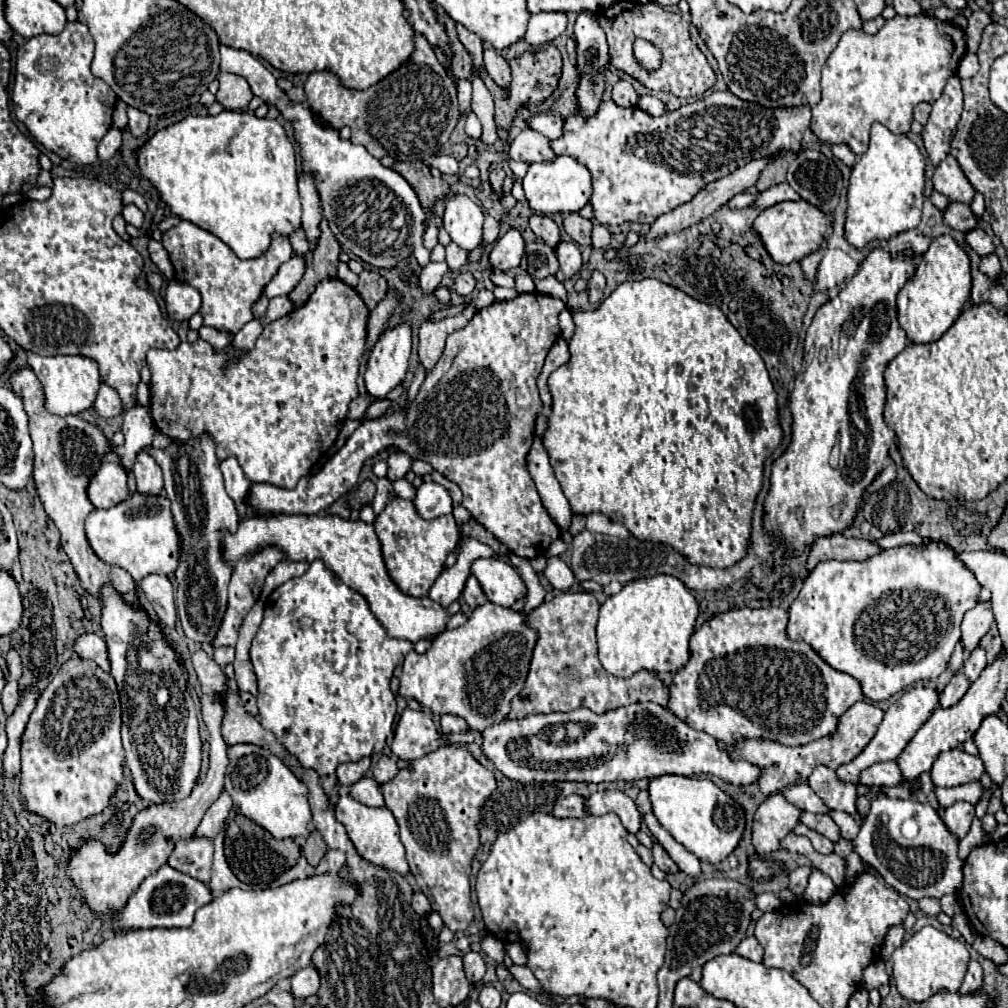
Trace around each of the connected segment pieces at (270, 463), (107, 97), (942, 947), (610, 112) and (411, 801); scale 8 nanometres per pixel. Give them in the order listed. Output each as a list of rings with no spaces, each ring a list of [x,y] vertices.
[[[325,278],[317,284],[309,300],[287,316],[263,328],[255,348],[241,360],[229,362],[229,346],[215,352],[207,342],[181,342],[175,350],[149,350],[151,370],[151,414],[155,428],[169,438],[189,440],[209,432],[217,444],[217,458],[235,456],[251,482],[267,482],[279,488],[295,488],[311,466],[325,454],[345,418],[353,398],[357,398],[359,362],[365,352],[369,310],[361,296],[339,278]]]
[[[67,22],[61,34],[33,36],[17,50],[13,112],[17,120],[27,126],[29,134],[39,144],[43,144],[47,150],[71,162],[95,162],[97,160],[97,144],[111,128],[111,114],[117,102],[115,92],[111,92],[111,88],[103,84],[103,80],[99,80],[91,72],[93,50],[95,50],[95,42],[83,22]]]
[[[925,926],[893,952],[891,964],[893,964],[893,978],[899,994],[909,1002],[923,1002],[931,998],[935,992],[959,990],[963,976],[967,972],[969,950],[963,942],[947,936],[945,932],[933,926]]]
[[[731,90],[711,92],[695,102],[683,104],[679,110],[665,112],[659,118],[649,116],[637,106],[619,108],[609,98],[603,100],[597,114],[587,122],[573,112],[573,116],[565,122],[565,134],[551,142],[551,148],[557,154],[575,156],[591,172],[591,204],[595,220],[609,226],[619,226],[623,222],[653,224],[661,214],[691,202],[693,196],[711,180],[719,180],[719,176],[727,176],[751,160],[799,154],[803,132],[809,128],[809,122],[811,108],[763,108],[761,104],[739,100]]]
[[[439,746],[435,752],[431,752],[431,754],[423,756],[423,758],[419,758],[419,760],[413,760],[413,762],[409,764],[409,768],[399,770],[397,776],[391,778],[389,782],[379,784],[379,790],[383,792],[383,798],[385,798],[385,808],[389,808],[389,810],[393,812],[393,816],[395,816],[395,820],[397,820],[397,824],[399,824],[401,842],[403,842],[403,846],[405,846],[405,850],[407,850],[407,860],[409,860],[409,866],[411,866],[411,874],[415,876],[415,880],[417,880],[419,888],[423,890],[423,894],[429,898],[433,910],[443,918],[445,926],[447,926],[449,930],[453,930],[453,932],[465,930],[465,928],[471,924],[471,920],[473,920],[471,888],[469,888],[471,862],[473,862],[473,856],[475,856],[477,850],[479,850],[479,820],[481,820],[481,810],[483,810],[483,804],[487,802],[487,798],[495,792],[495,788],[497,788],[497,780],[495,780],[493,772],[487,770],[483,764],[479,764],[479,762],[473,758],[473,754],[471,754],[469,750],[463,750],[463,748],[459,748],[459,746]]]

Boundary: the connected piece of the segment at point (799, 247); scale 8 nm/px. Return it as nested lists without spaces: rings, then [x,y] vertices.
[[[805,200],[797,202],[779,202],[775,206],[769,206],[759,212],[755,218],[755,232],[759,232],[759,238],[763,240],[763,246],[767,248],[769,256],[777,264],[789,264],[795,260],[805,258],[807,254],[819,250],[825,232],[829,230],[827,214],[823,214],[819,208],[807,204]]]

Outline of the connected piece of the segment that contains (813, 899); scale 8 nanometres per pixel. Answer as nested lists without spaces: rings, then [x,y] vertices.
[[[815,870],[809,876],[809,884],[801,898],[809,904],[825,904],[835,894],[835,890],[837,890],[837,886],[833,884],[833,880],[827,874],[823,874],[821,870]]]

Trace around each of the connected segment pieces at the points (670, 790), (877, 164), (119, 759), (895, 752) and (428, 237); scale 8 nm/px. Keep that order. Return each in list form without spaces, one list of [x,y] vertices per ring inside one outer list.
[[[677,774],[657,776],[649,782],[649,800],[659,824],[699,860],[717,864],[727,858],[741,840],[745,828],[741,806],[707,778],[687,778]]]
[[[883,124],[871,126],[869,150],[857,158],[849,188],[847,188],[847,214],[845,232],[847,242],[863,250],[871,240],[889,240],[905,230],[911,230],[921,220],[923,208],[923,172],[925,160],[919,148],[907,138],[889,132]]]
[[[71,658],[67,660],[43,694],[29,716],[21,736],[21,786],[19,796],[27,812],[33,812],[57,826],[71,826],[89,816],[101,814],[109,798],[119,790],[123,780],[125,752],[121,746],[121,704],[115,678],[103,672],[93,660]]]
[[[911,688],[909,692],[903,692],[903,696],[889,706],[889,710],[885,712],[885,718],[883,722],[879,724],[879,730],[877,734],[873,736],[873,740],[867,744],[867,748],[855,756],[855,760],[847,762],[847,764],[841,764],[835,772],[839,776],[839,780],[843,782],[849,782],[849,784],[857,784],[859,780],[859,774],[869,768],[871,764],[877,764],[877,762],[885,762],[885,760],[895,760],[903,748],[909,744],[909,740],[915,736],[915,732],[927,722],[927,718],[931,716],[933,708],[937,706],[939,702],[939,696],[937,696],[937,690],[931,690],[931,688]]]
[[[433,214],[429,226],[425,228],[425,234],[423,234],[423,246],[425,246],[427,250],[433,250],[435,244],[437,244],[437,228],[439,228],[439,226],[441,226],[441,218]]]

